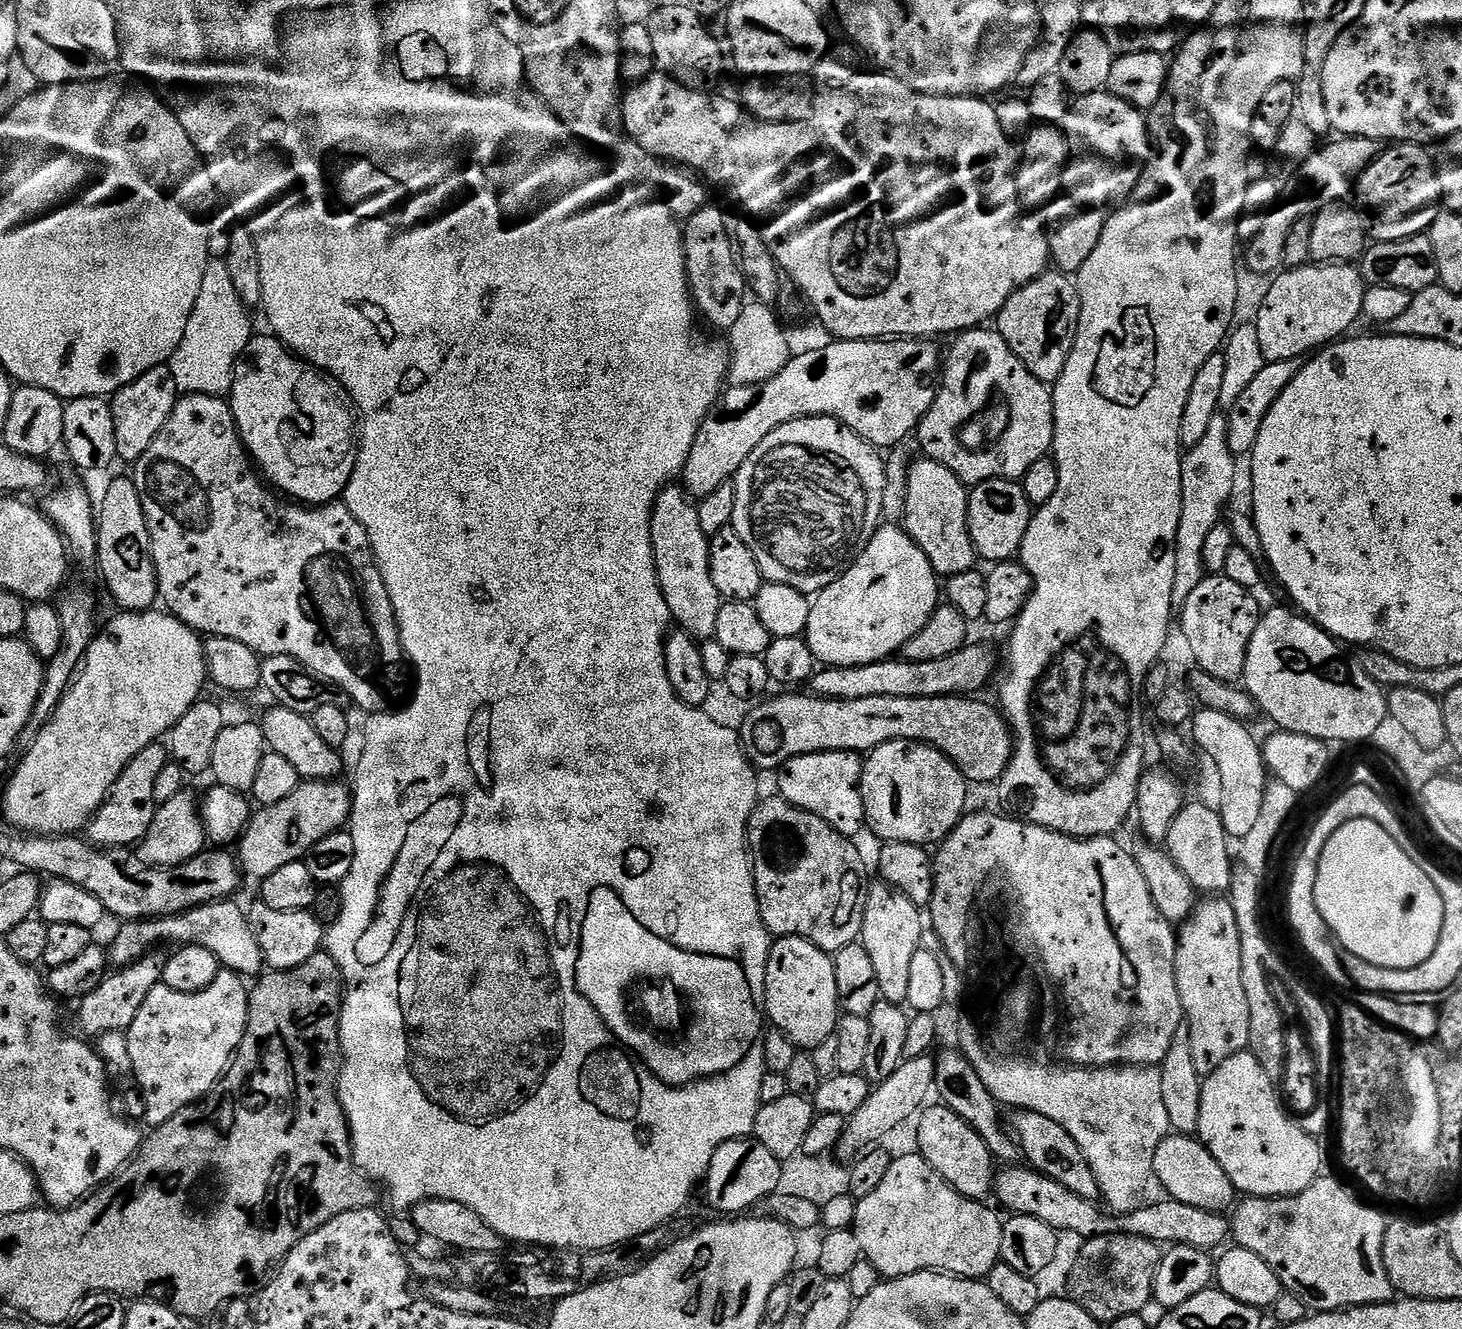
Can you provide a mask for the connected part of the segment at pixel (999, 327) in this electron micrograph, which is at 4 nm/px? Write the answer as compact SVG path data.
M1055 270L1044 272L1038 278L1031 280L1026 286L1017 288L1012 296L1002 306L1002 310L994 317L995 331L1010 346L1010 350L1043 384L1055 384L1066 366L1066 358L1070 358L1070 350L1076 341L1076 331L1080 325L1080 291L1075 283L1065 273Z

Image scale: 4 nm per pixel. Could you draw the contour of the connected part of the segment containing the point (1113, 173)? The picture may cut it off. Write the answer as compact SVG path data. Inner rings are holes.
M1107 90L1092 92L1088 96L1071 101L1068 116L1064 119L1062 127L1068 137L1069 155L1064 171L1063 191L1066 196L1068 192L1069 198L1073 200L1071 203L1089 210L1104 210L1107 209L1107 204L1123 205L1138 186L1140 175L1144 172L1150 155L1150 137L1145 113Z

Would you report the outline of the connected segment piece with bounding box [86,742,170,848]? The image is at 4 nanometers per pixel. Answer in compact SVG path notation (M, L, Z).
M160 742L146 746L142 754L133 758L130 766L126 766L126 770L120 775L108 797L104 799L104 804L88 823L87 839L102 848L127 848L139 845L150 830L150 822L154 822L154 814L158 807L154 802L154 782L162 771L162 766L166 766L169 762L170 753Z

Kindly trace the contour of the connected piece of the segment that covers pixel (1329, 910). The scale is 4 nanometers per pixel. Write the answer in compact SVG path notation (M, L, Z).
M1351 820L1326 842L1318 862L1314 898L1339 947L1347 955L1362 958L1374 966L1413 968L1426 962L1426 958L1434 954L1434 946L1439 945L1444 925L1442 894L1434 882L1430 882L1422 866L1410 858L1407 847L1401 841L1390 838L1378 822Z

